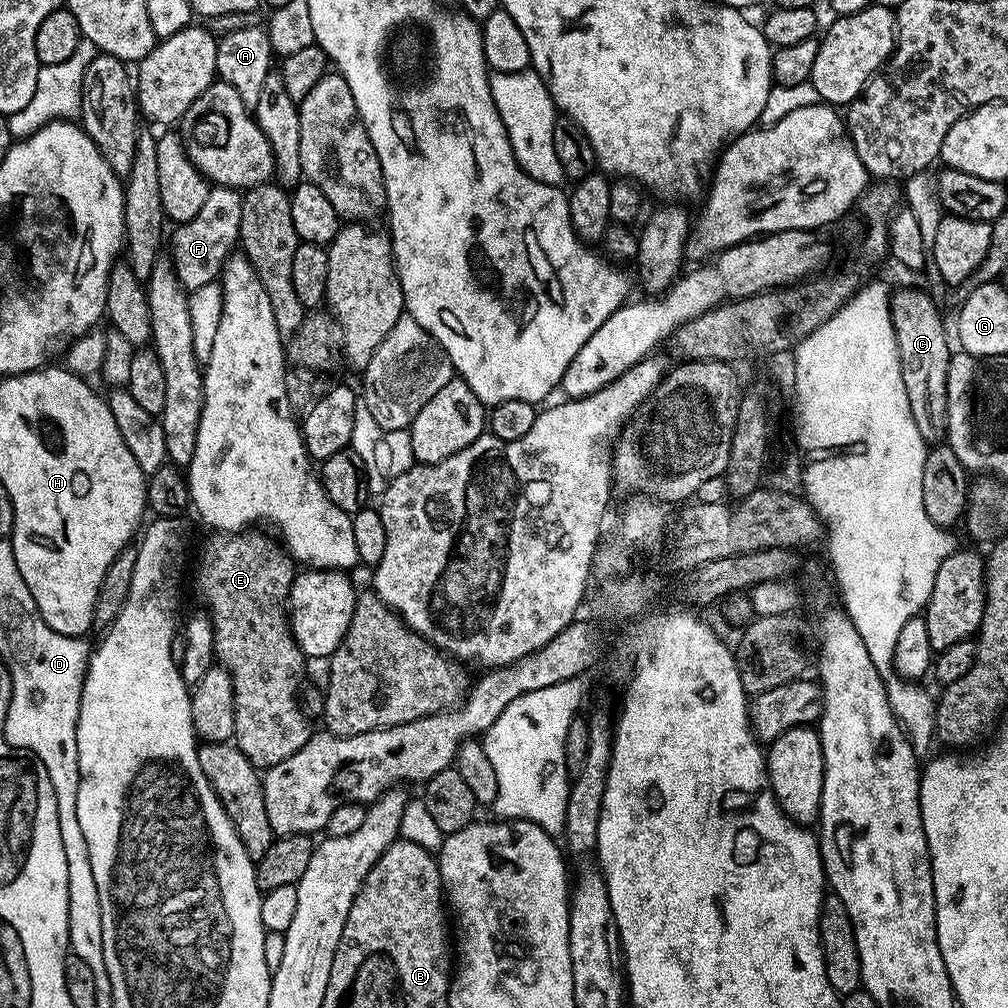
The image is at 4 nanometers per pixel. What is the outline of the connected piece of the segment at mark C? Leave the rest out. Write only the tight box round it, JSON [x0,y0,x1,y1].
[891,288,953,446]

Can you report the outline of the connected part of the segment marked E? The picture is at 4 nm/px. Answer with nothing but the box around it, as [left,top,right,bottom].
[196,530,314,770]

